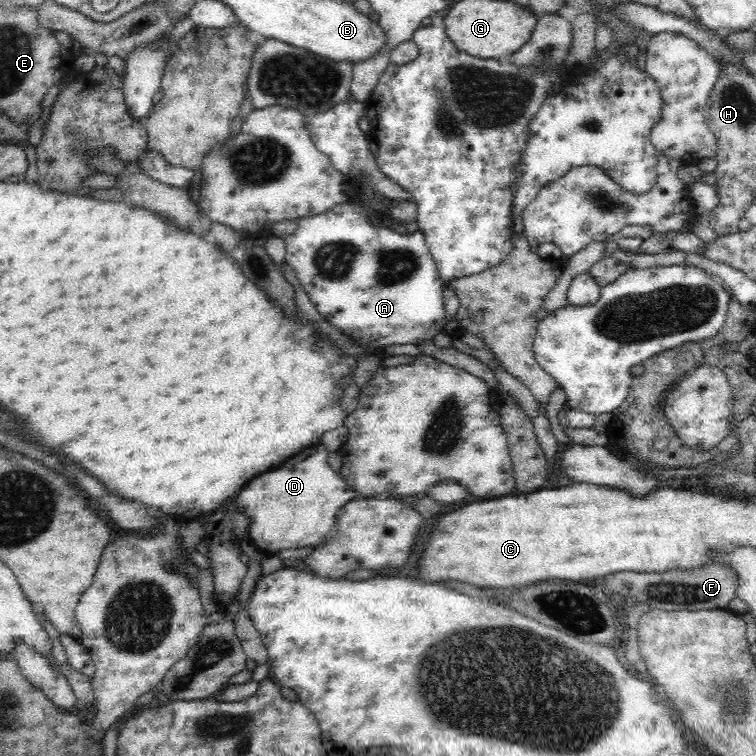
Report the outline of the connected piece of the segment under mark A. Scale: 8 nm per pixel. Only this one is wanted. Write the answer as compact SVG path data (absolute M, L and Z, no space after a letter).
M350 200L326 212L304 217L296 230L285 236L285 262L296 273L303 291L318 314L365 352L378 353L388 345L417 345L444 332L445 302L443 282L419 229L398 233L374 223L375 216Z

